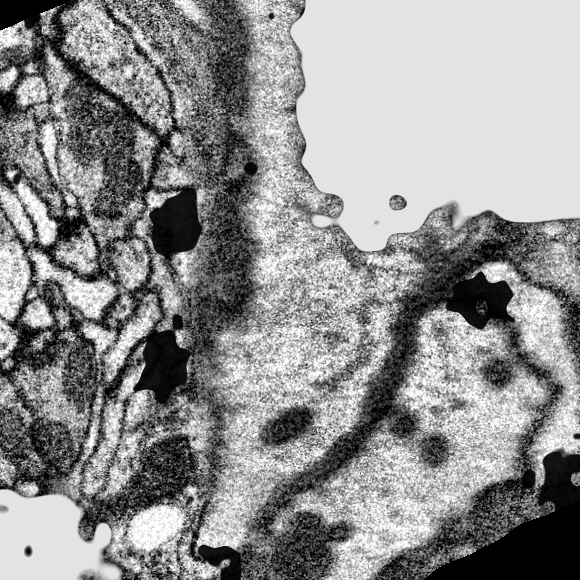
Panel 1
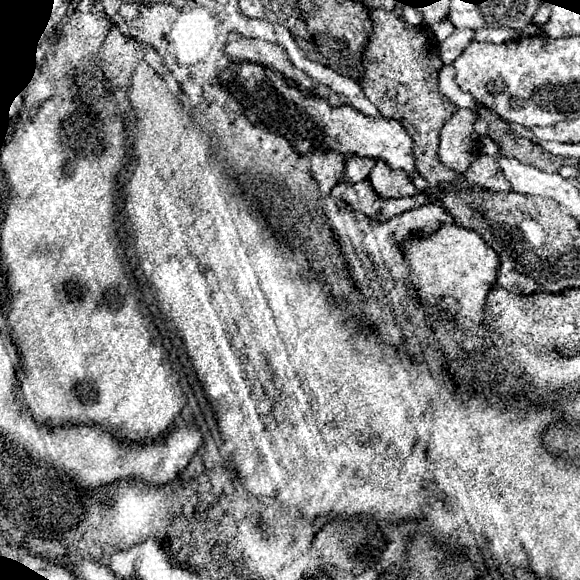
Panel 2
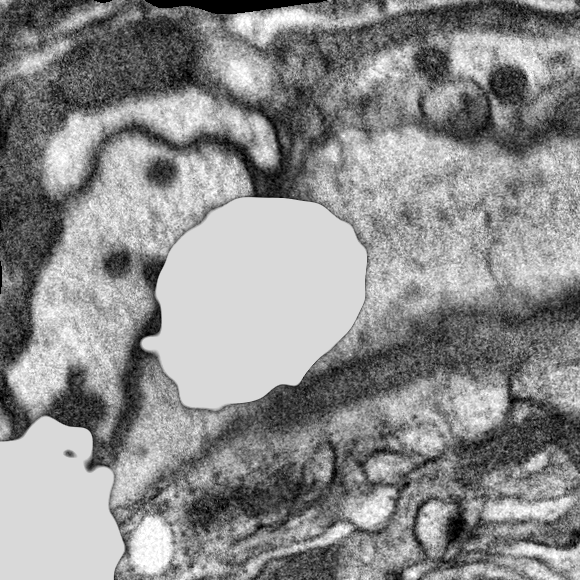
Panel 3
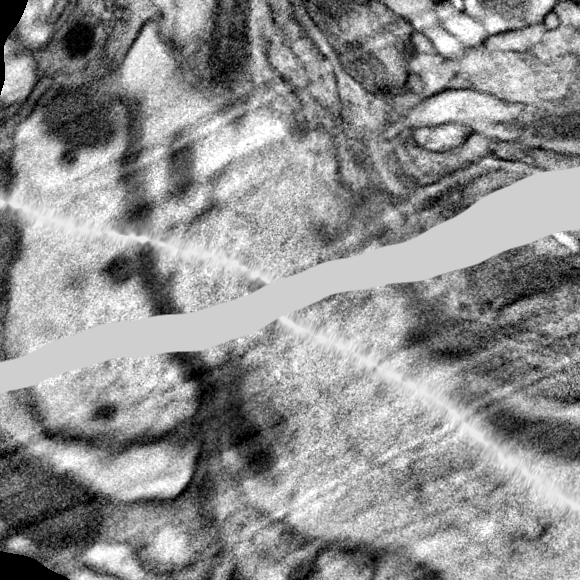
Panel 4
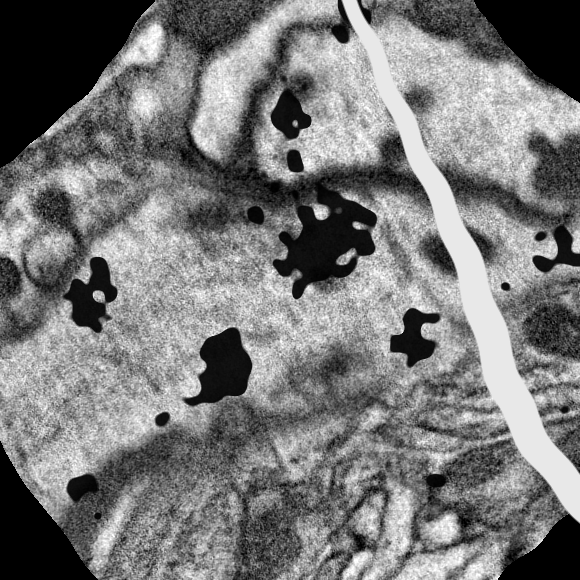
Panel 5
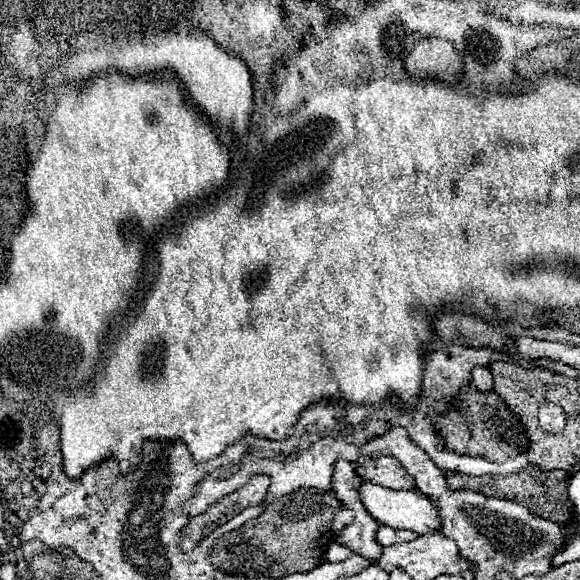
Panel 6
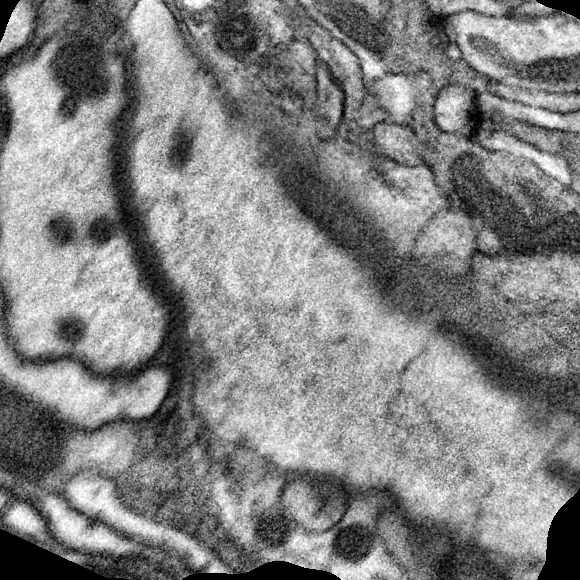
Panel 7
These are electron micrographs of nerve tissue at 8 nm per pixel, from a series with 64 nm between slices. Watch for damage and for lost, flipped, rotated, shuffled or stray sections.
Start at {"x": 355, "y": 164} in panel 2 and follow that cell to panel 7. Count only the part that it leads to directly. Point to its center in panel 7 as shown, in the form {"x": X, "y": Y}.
{"x": 371, "y": 111}

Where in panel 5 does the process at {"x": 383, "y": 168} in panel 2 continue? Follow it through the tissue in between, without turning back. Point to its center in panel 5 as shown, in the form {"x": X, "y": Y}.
{"x": 352, "y": 480}

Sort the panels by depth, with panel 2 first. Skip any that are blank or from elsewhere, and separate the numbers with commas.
2, 3, 7, 1, 5, 4, 6

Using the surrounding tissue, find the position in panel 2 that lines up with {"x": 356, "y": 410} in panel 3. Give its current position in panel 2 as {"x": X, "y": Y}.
{"x": 346, "y": 227}

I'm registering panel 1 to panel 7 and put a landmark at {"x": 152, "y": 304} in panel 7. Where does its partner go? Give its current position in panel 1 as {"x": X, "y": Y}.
{"x": 423, "y": 336}

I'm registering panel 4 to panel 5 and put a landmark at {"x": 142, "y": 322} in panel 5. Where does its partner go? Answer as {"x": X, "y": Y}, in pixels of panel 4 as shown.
{"x": 374, "y": 460}

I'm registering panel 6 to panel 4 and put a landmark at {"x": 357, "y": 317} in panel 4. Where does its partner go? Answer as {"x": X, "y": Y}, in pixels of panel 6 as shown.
{"x": 358, "y": 304}

